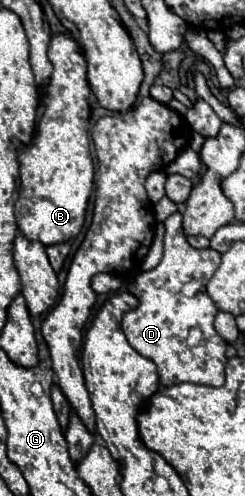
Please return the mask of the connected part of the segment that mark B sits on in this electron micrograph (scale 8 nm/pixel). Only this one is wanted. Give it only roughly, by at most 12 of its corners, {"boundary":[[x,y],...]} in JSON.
{"boundary":[[56,35],[46,111],[20,151],[16,225],[74,239],[94,187],[90,85]]}

